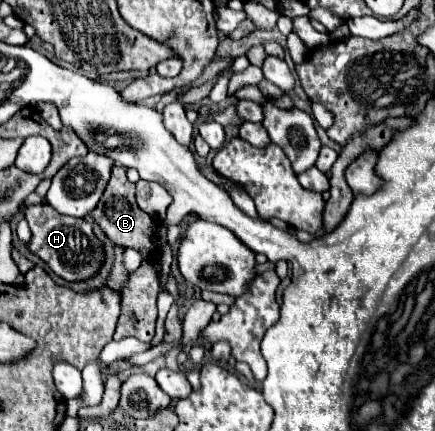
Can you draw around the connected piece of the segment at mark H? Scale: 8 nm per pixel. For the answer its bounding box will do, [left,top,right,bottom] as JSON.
[24,202,104,282]

